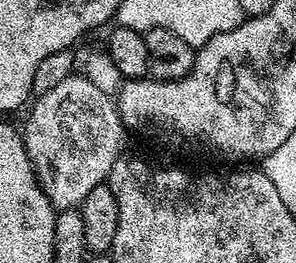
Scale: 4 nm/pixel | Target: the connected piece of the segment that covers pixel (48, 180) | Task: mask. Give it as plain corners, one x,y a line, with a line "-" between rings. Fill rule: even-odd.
74,72
62,80
62,84
50,88
50,92
39,95
35,101
31,103
32,111
22,125
22,137
38,184
57,211
79,208
82,200
86,200
90,188
101,185
107,179
110,168
122,154
120,145
124,142
126,128
120,123
113,95
102,92
90,80

